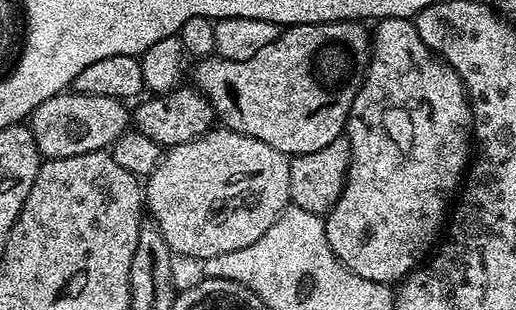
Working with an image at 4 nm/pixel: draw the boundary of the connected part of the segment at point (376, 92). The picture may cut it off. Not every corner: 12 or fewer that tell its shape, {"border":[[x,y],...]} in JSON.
{"border":[[411,19],[372,32],[323,217],[392,286],[441,235],[474,148],[456,71]]}

